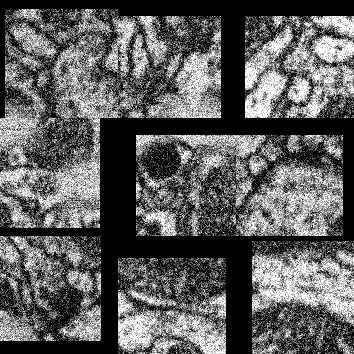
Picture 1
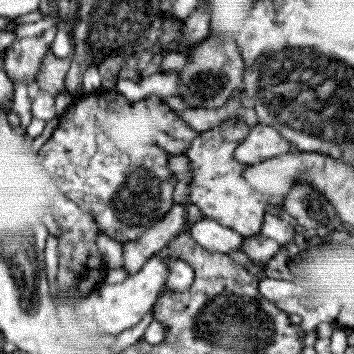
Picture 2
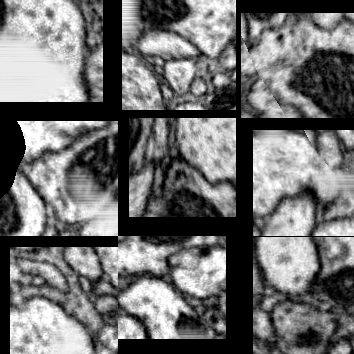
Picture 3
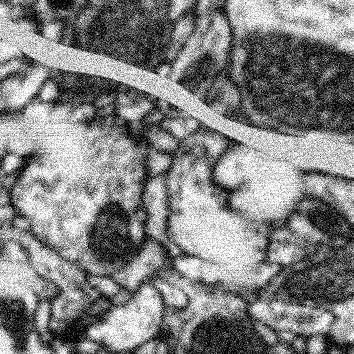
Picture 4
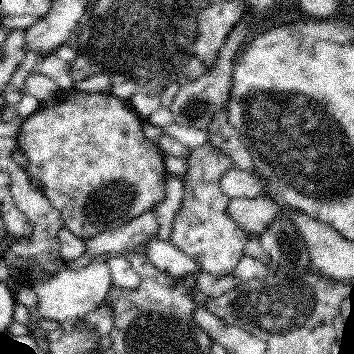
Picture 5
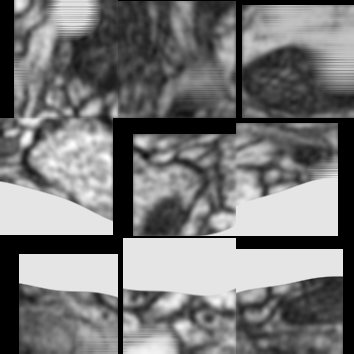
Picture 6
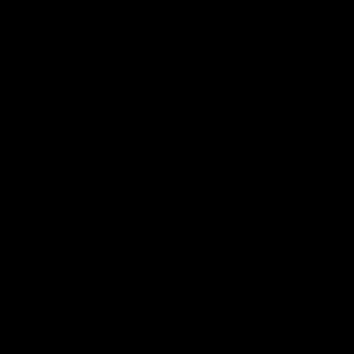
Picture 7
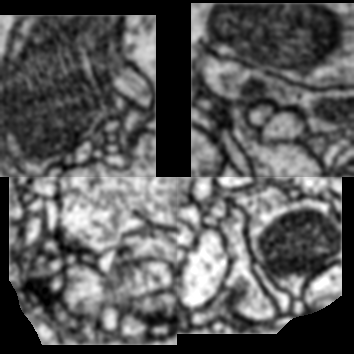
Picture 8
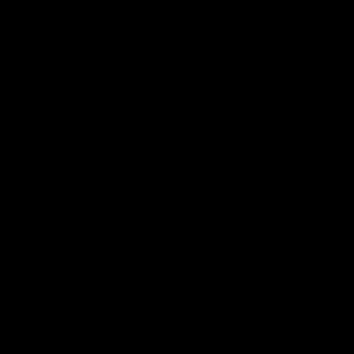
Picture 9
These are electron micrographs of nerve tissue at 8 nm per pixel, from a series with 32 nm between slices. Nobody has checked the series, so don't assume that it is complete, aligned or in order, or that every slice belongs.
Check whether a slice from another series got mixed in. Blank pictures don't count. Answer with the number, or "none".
3

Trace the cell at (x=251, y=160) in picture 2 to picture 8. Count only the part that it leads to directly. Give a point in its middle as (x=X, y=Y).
(x=259, y=115)

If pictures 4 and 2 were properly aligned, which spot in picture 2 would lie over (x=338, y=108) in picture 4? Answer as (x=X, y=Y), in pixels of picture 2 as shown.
(x=333, y=115)

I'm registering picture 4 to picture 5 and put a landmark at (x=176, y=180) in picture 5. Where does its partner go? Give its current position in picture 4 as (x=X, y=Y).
(x=161, y=187)

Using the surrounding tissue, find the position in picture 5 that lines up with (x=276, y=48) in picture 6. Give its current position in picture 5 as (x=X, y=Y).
(x=294, y=88)

